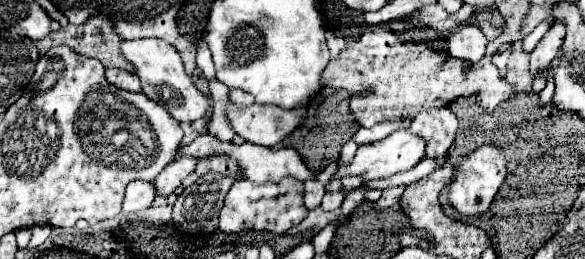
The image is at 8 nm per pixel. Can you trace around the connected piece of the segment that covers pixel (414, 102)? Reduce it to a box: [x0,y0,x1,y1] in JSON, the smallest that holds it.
[321,25,517,127]

